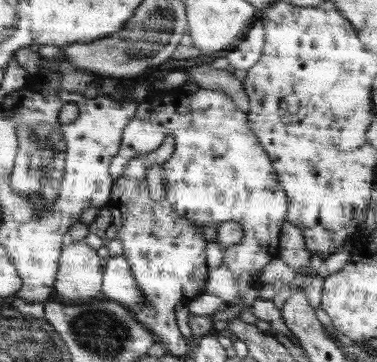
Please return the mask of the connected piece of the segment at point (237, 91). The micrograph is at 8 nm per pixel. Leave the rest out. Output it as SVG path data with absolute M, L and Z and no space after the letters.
M210 66L192 68L186 72L192 82L196 82L201 88L222 91L234 98L237 106L246 113L250 110L249 95L246 94L244 84L237 80L233 74L226 70L214 70Z

